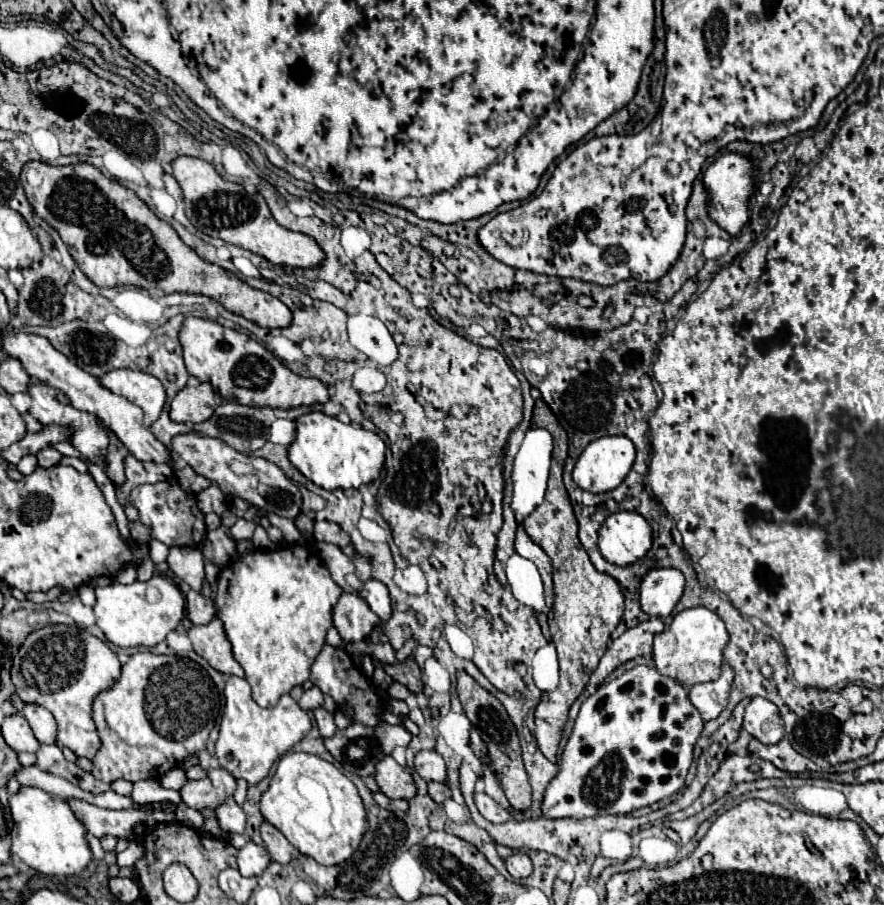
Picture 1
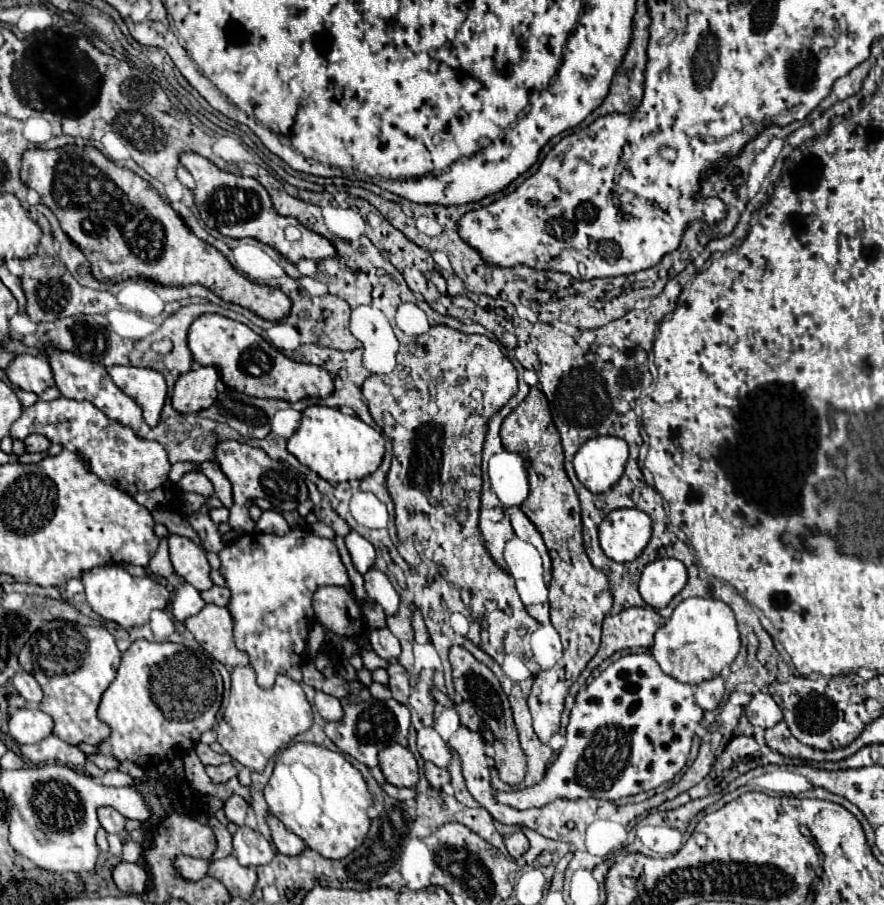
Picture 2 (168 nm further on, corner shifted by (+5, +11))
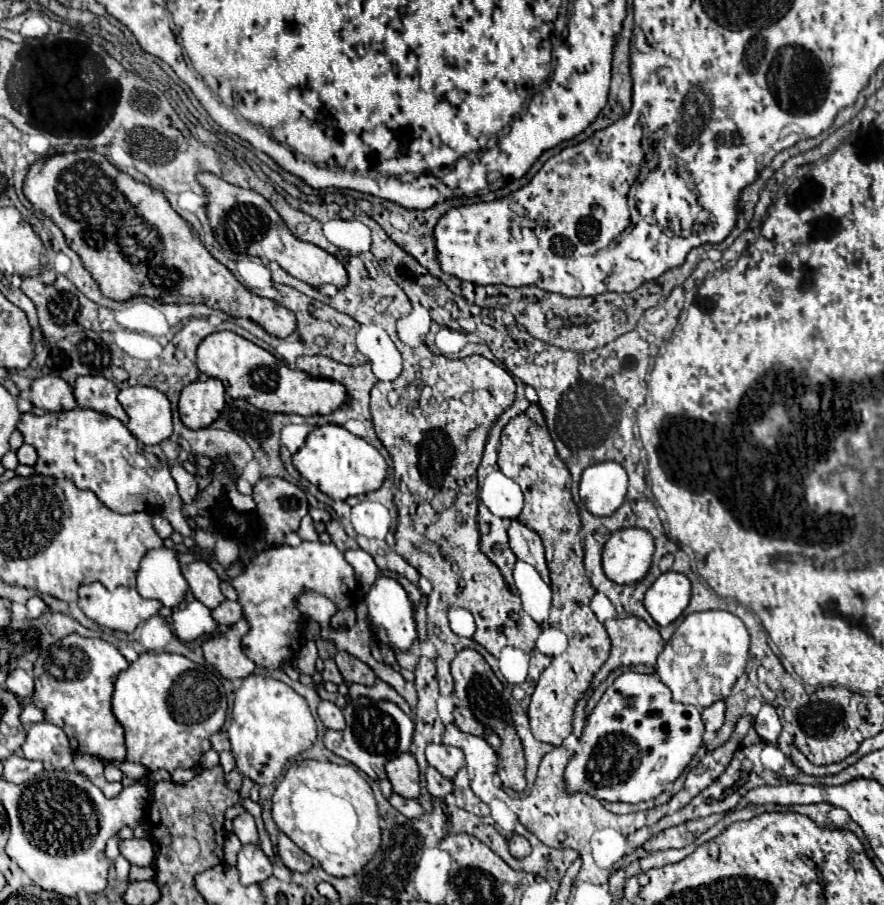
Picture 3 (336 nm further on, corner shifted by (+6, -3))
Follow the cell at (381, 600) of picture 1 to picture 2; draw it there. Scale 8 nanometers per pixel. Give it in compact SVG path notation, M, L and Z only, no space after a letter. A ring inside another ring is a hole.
M369 569L369 571L363 575L363 579L365 579L365 591L367 591L367 595L369 595L375 603L379 603L381 609L383 609L387 615L397 615L401 597L399 597L399 593L395 591L395 587L391 585L389 577L387 577L383 571L379 571L379 569Z

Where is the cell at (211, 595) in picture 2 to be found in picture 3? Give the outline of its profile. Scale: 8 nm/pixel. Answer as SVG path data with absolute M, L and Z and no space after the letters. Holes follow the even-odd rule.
M224 601L220 603L216 609L212 609L212 617L218 625L222 627L230 627L232 623L236 623L242 617L242 607L236 601Z

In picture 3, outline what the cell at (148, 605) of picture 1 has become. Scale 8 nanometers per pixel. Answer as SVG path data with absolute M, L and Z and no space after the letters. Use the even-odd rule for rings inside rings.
M90 583L90 585L82 585L78 595L80 595L78 607L86 613L86 617L90 617L92 621L96 621L102 627L108 627L114 631L124 631L124 633L132 633L140 621L154 617L162 609L160 601L142 599L138 595L138 591L132 587L116 587L114 591L108 591L102 583Z

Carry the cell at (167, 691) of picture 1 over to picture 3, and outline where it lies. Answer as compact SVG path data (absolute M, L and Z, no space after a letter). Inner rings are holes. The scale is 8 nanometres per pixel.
M142 653L134 663L130 663L130 667L126 671L122 671L114 683L114 697L112 697L112 713L116 715L116 721L124 727L124 739L126 739L126 761L138 763L142 767L146 767L148 771L158 771L158 769L166 769L168 773L174 773L176 769L192 769L198 765L200 755L204 751L210 749L210 737L214 733L218 733L226 721L226 695L224 695L224 687L220 683L220 675L206 665L198 665L190 659L186 659L184 655L176 655L176 653Z

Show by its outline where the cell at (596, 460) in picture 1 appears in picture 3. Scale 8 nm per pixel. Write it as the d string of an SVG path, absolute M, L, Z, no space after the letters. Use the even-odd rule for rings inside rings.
M594 463L582 473L580 499L592 515L612 515L624 503L626 487L628 475L620 463Z

